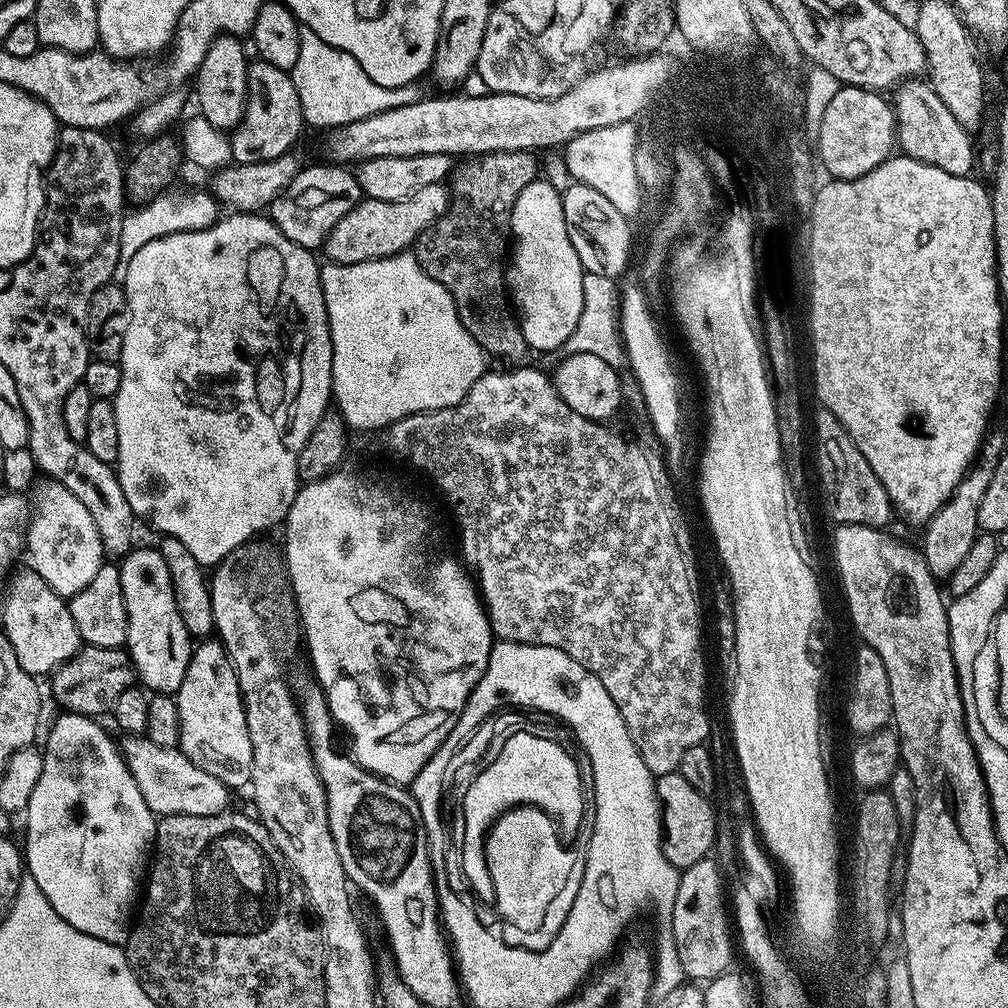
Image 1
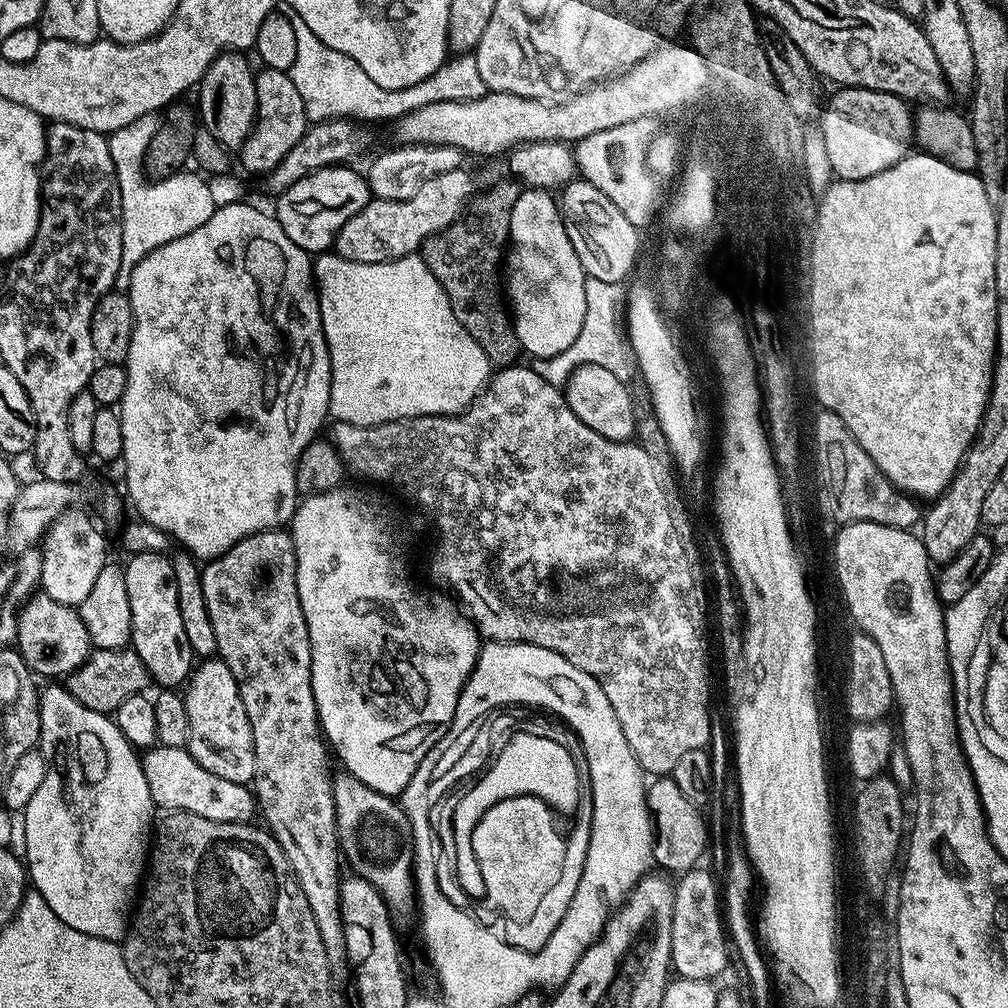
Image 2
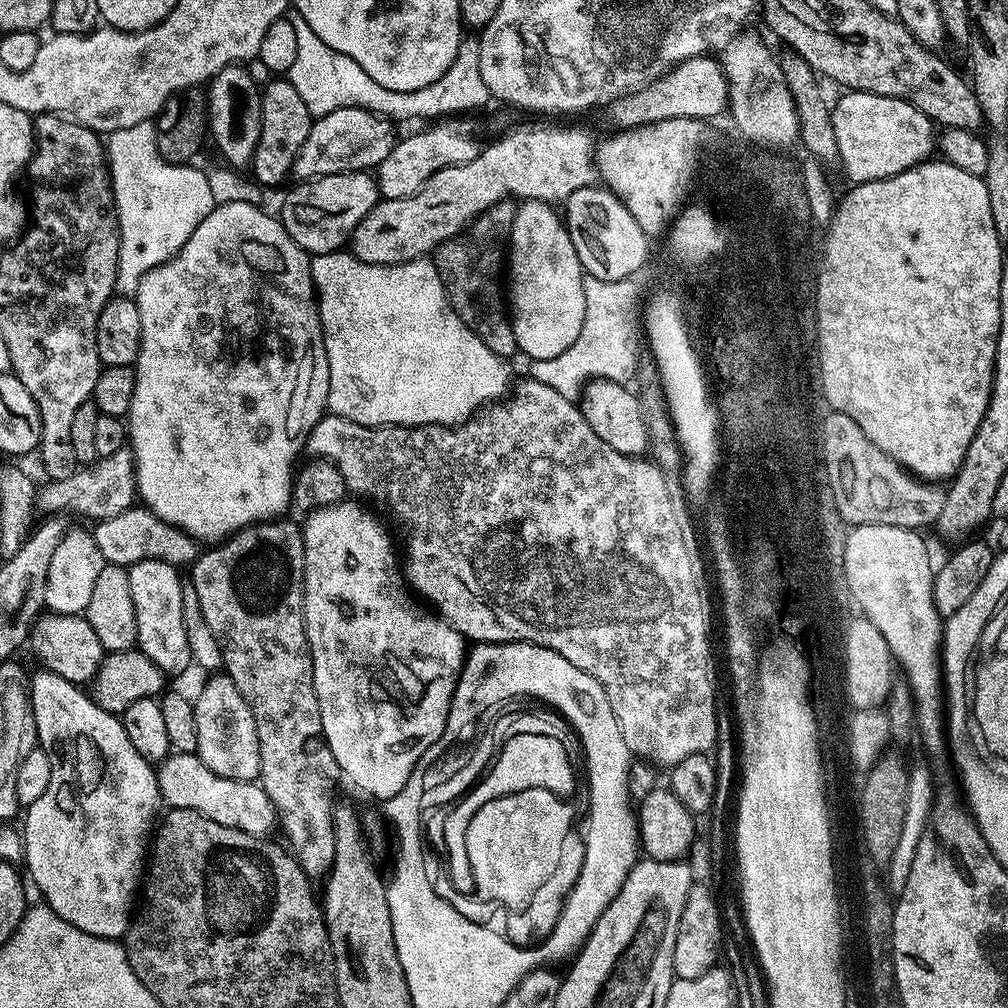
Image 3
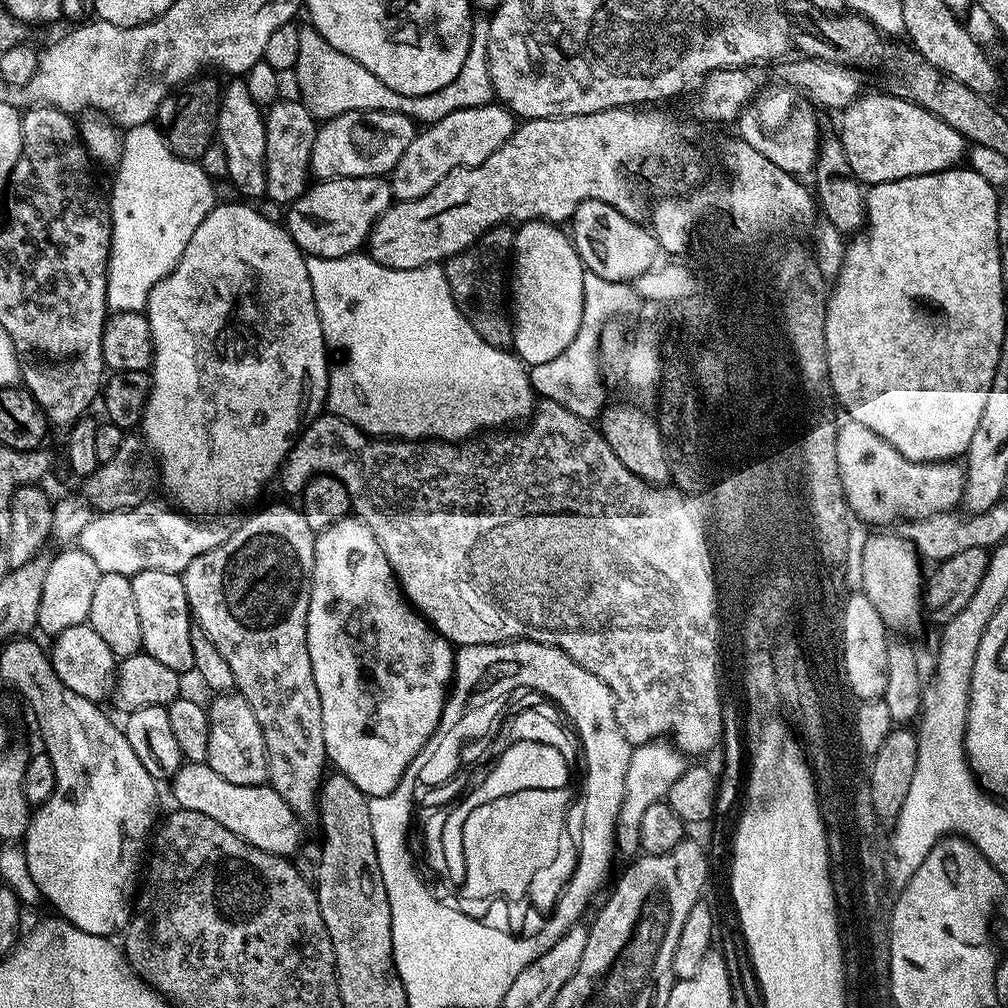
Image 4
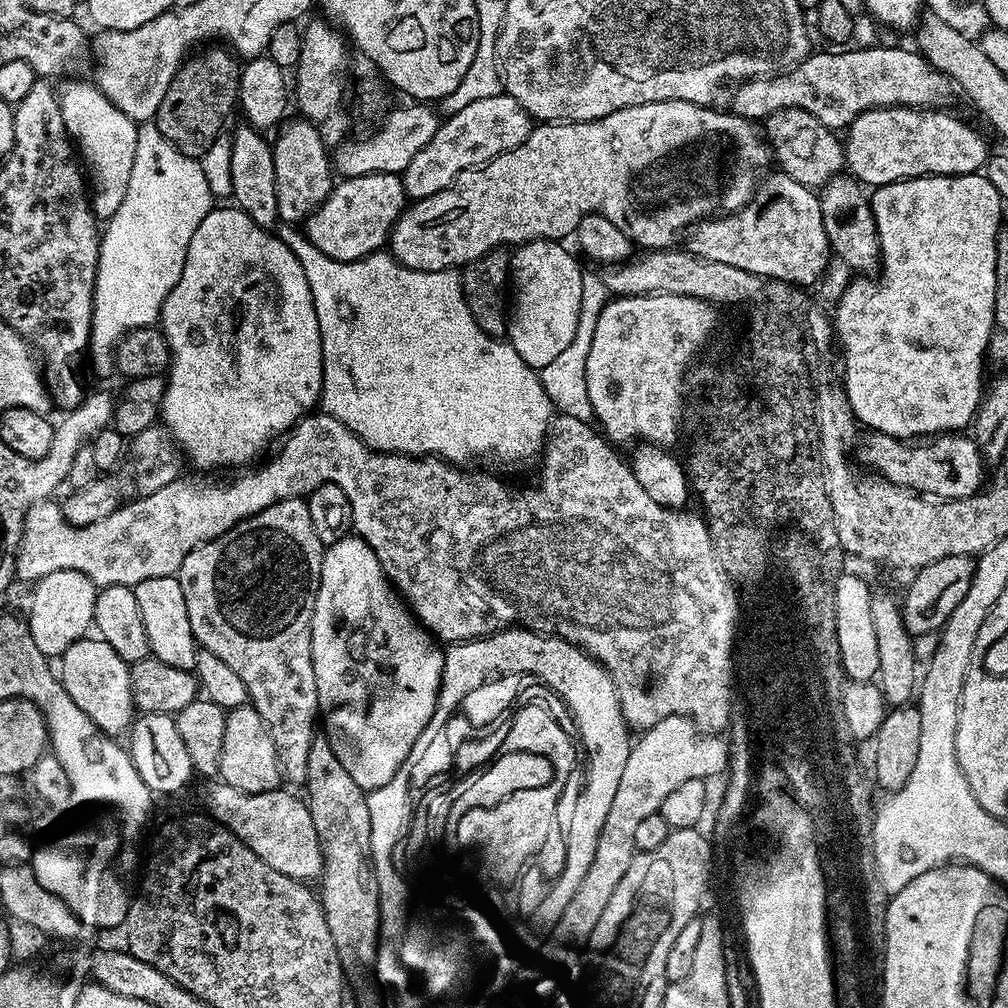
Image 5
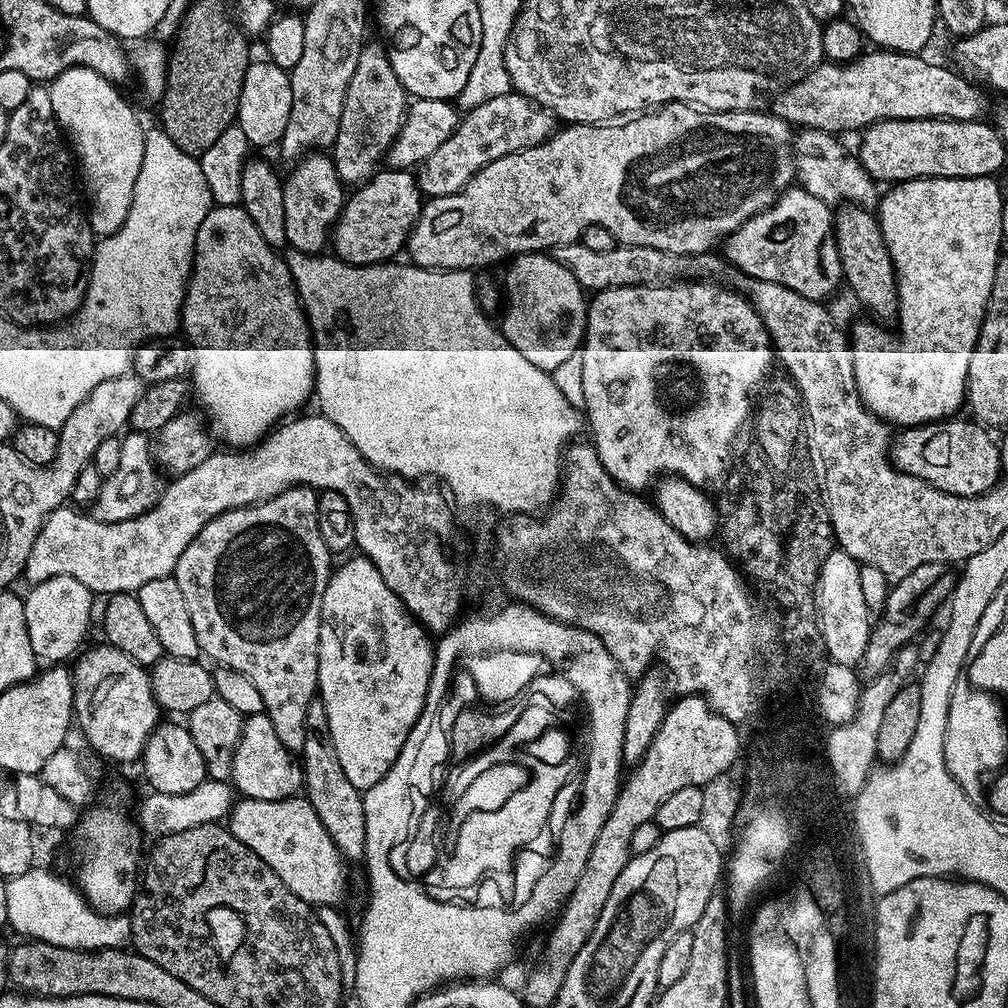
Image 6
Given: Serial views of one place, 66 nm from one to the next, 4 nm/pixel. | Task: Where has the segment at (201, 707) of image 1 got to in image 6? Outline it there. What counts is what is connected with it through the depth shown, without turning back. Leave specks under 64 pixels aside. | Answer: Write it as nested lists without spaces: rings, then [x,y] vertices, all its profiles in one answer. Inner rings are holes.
[[[264,712],[247,717],[242,726],[242,738],[234,750],[231,783],[241,797],[249,800],[281,800],[297,795],[304,787],[304,769],[284,748],[274,730],[274,722]]]

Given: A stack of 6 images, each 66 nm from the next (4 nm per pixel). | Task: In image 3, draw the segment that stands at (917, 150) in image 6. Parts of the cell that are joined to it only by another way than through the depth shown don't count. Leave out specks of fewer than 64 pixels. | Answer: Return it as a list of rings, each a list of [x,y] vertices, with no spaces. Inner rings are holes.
[[[848,90],[837,104],[831,105],[834,142],[838,146],[838,164],[844,167],[852,184],[890,178],[907,168],[923,164],[938,144],[934,122],[910,102],[873,92]]]

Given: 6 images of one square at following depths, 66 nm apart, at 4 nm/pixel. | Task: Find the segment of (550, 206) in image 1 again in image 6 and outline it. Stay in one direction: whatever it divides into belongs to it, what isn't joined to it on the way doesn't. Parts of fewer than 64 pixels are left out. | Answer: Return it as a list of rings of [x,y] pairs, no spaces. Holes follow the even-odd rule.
[[[547,251],[524,252],[515,257],[508,266],[508,277],[502,280],[502,288],[506,293],[503,334],[509,344],[514,346],[514,350],[518,350],[518,354],[525,356],[526,362],[534,362],[534,366],[538,366],[542,371],[552,373],[566,358],[576,354],[581,347],[584,326],[588,323],[585,289],[581,288],[574,274],[570,274],[570,270],[566,270],[566,266],[562,266],[562,262],[558,262],[555,255]]]

